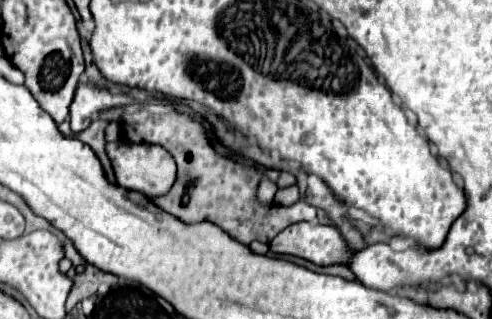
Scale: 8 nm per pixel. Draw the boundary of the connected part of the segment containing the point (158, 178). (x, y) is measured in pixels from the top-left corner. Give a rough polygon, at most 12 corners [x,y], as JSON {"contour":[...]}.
{"contour":[[155,144],[105,146],[115,182],[163,196],[177,166]]}

